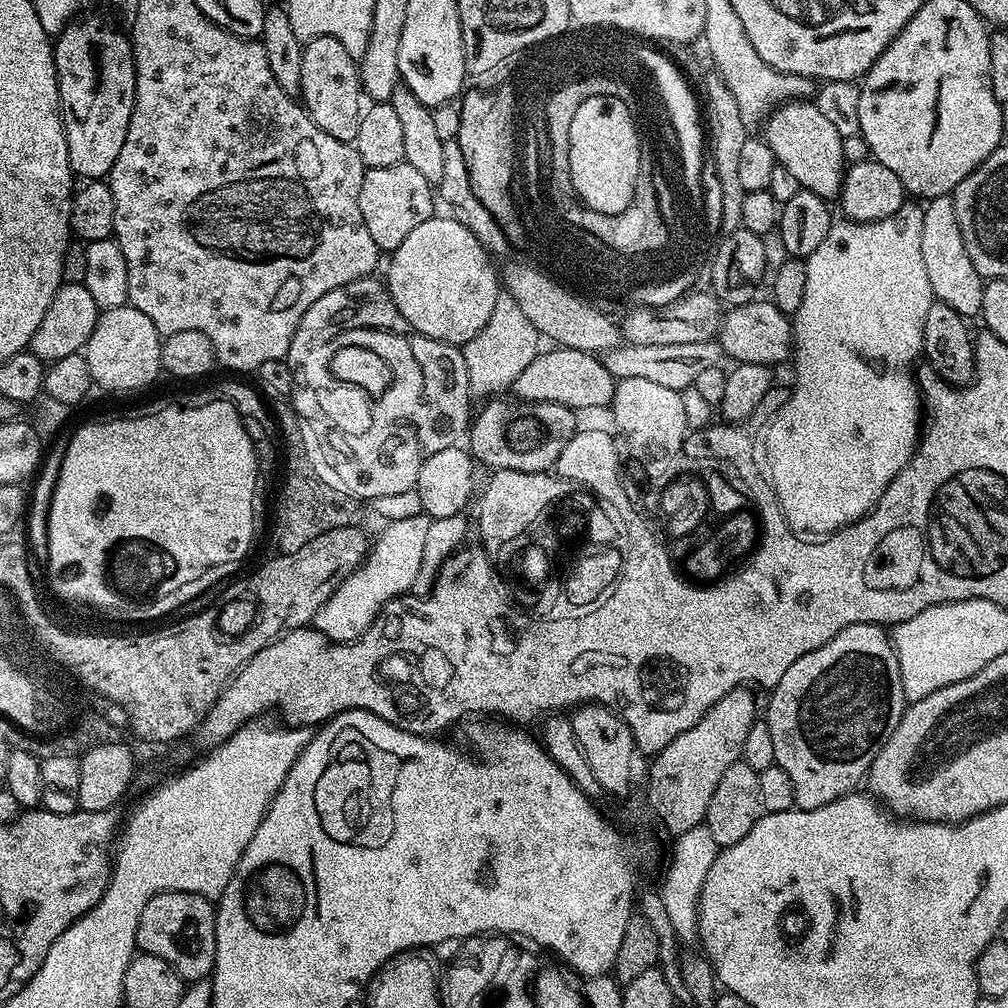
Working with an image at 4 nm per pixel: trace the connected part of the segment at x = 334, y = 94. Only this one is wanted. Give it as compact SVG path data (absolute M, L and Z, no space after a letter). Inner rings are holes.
M319 36L304 44L302 62L302 103L309 116L326 134L339 140L355 141L362 115L362 89L357 61L346 54L338 38Z

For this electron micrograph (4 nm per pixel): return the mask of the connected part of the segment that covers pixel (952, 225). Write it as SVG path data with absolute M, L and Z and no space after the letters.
M951 195L929 200L923 205L923 209L922 263L926 266L926 278L930 278L933 297L946 302L965 318L979 317L982 310L982 290L986 281L978 274L978 270L974 270L970 254L966 254L966 242L962 242L962 230L958 226L958 214L954 214Z

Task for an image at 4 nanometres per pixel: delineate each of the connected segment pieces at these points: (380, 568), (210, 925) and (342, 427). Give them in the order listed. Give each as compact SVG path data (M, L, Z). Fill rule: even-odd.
M423 515L414 518L401 518L398 522L389 520L383 527L384 529L371 541L368 556L360 563L360 567L341 580L337 588L326 599L325 604L314 614L311 627L327 636L329 641L337 644L348 644L351 640L356 640L372 625L374 618L384 608L386 602L390 602L396 596L412 592L414 578L418 578L418 570L422 568L422 553L425 539L430 531L430 519Z
M157 892L154 898L150 898L146 902L146 906L142 906L142 914L140 915L140 921L138 922L138 934L136 935L136 946L143 955L162 958L162 962L166 962L170 965L173 970L180 975L181 980L185 982L208 980L209 977L211 977L214 958L216 957L216 909L213 901L207 900L205 896L190 894L189 892Z
M376 278L355 280L346 286L338 286L338 290L330 290L330 294L322 294L322 298L318 298L318 302L314 302L314 306L310 306L310 310L306 310L306 314L300 319L300 325L290 342L290 350L286 359L292 375L292 398L290 404L300 416L300 422L305 429L305 436L308 436L308 452L311 453L311 463L315 464L316 468L320 468L320 472L317 474L318 478L322 482L326 482L327 485L332 486L335 491L340 492L341 497L351 498L356 502L361 502L360 500L371 502L374 498L383 498L390 494L406 494L413 491L416 487L418 470L422 470L422 462L426 458L430 458L430 454L438 454L438 450L446 450L453 447L459 441L456 439L460 435L461 439L469 431L470 411L468 412L468 400L470 401L470 393L467 382L466 362L463 361L461 349L455 344L447 344L441 340L435 340L429 336L422 335L418 330L414 330L414 326L410 326L410 322L406 322L406 318L402 318L402 314L398 310L396 303L393 302L387 287L381 281L379 284ZM354 304L356 304L358 350L366 350L366 352L374 354L376 358L380 358L380 362L384 366L388 366L388 380L382 386L382 390L378 390L378 392L374 392L374 390L340 388L338 384L358 384L358 382L332 382L332 378L326 372L326 360L328 360L330 352L328 352L328 348L324 344L328 342L328 336L332 336L332 332L342 332L348 326L354 326Z

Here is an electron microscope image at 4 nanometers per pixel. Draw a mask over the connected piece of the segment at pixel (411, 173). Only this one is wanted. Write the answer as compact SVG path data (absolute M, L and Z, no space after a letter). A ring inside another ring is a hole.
M402 163L364 170L358 206L362 209L362 222L366 222L366 230L370 230L370 238L374 238L381 253L395 252L398 246L402 246L402 242L406 242L412 231L422 226L422 222L432 219L437 211L435 203L434 186L422 178L422 173L414 170L414 166Z

